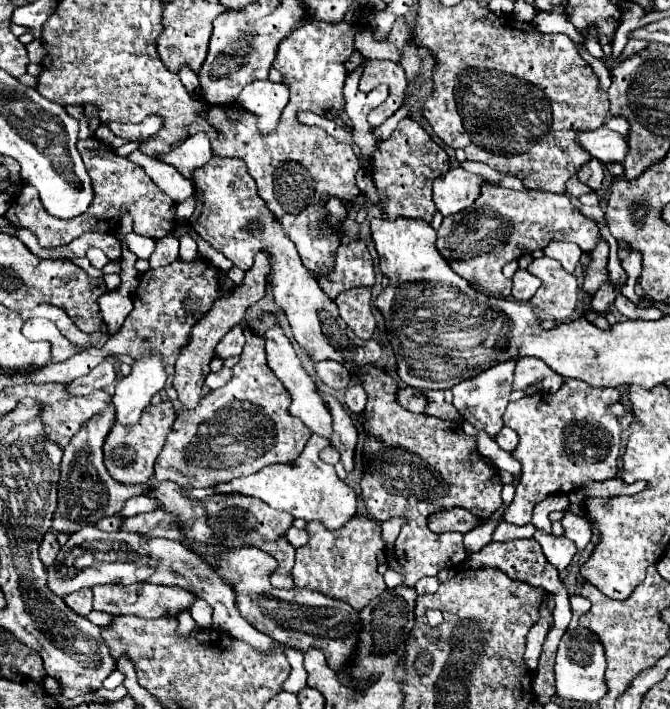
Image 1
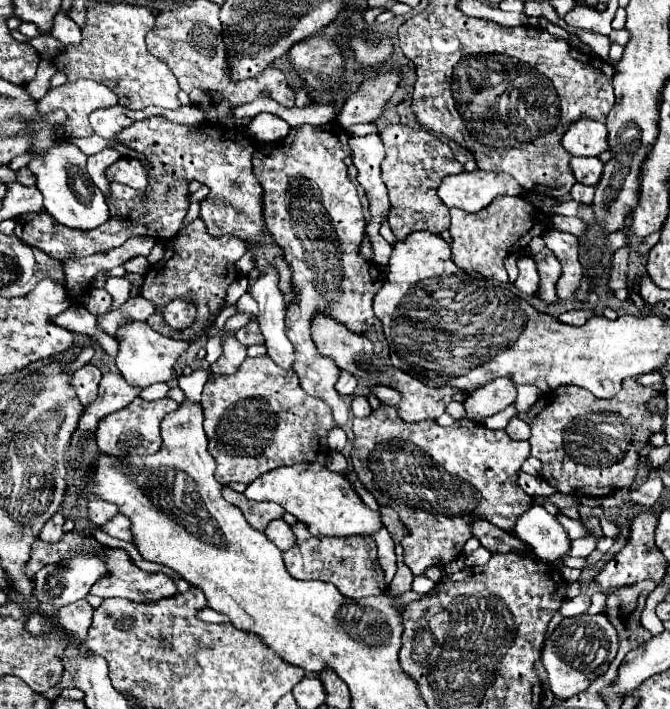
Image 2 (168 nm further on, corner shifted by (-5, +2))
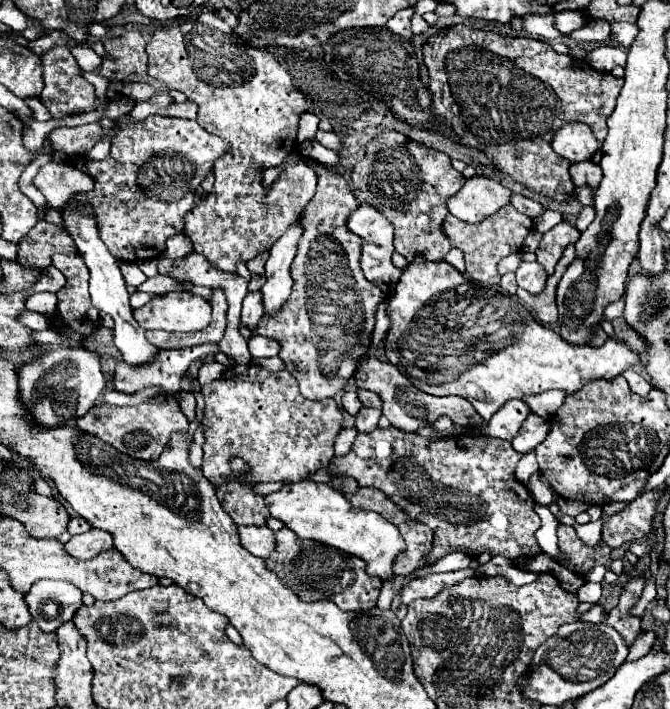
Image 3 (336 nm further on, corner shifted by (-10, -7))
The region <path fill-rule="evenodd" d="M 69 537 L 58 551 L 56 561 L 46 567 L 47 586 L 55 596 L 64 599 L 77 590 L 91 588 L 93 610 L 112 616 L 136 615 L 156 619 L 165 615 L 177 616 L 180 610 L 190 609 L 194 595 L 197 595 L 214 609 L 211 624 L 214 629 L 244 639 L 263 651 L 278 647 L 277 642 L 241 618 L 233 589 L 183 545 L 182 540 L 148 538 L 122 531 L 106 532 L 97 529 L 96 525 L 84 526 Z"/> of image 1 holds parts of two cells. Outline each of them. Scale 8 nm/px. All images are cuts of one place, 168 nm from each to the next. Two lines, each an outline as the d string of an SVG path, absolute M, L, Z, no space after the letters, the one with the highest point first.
M96 525L84 526L74 534L71 534L56 556L56 561L52 566L46 567L47 586L52 594L60 598L66 598L77 590L85 588L94 588L98 585L130 585L139 582L149 582L149 584L162 586L177 586L188 590L192 595L200 596L200 599L206 600L211 608L214 609L213 623L211 627L223 631L225 634L231 634L234 638L244 639L251 646L263 651L269 651L273 647L278 647L278 643L266 634L262 634L248 621L241 618L239 610L236 608L233 589L225 585L217 573L213 572L204 561L201 561L192 550L182 544L182 540L174 541L164 538L148 538L143 534L118 532L106 532L97 529Z
M139 582L130 585L98 585L92 588L93 610L112 616L136 615L139 618L156 619L161 616L177 616L180 610L190 609L194 595L177 586L162 586Z

